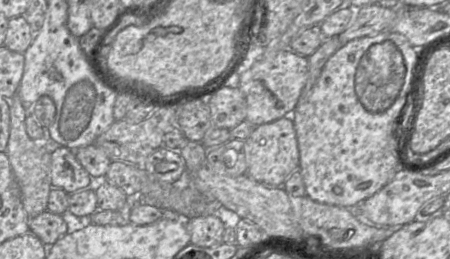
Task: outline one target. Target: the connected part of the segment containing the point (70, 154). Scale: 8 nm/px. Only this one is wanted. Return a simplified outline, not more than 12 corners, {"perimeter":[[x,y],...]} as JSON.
{"perimeter":[[75,151],[51,153],[51,185],[69,194],[87,189],[94,179]]}

